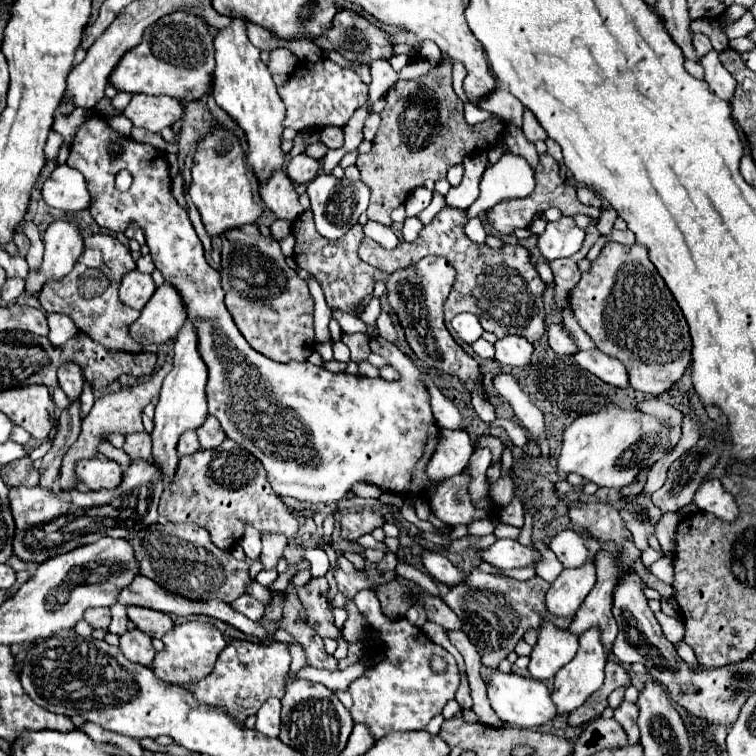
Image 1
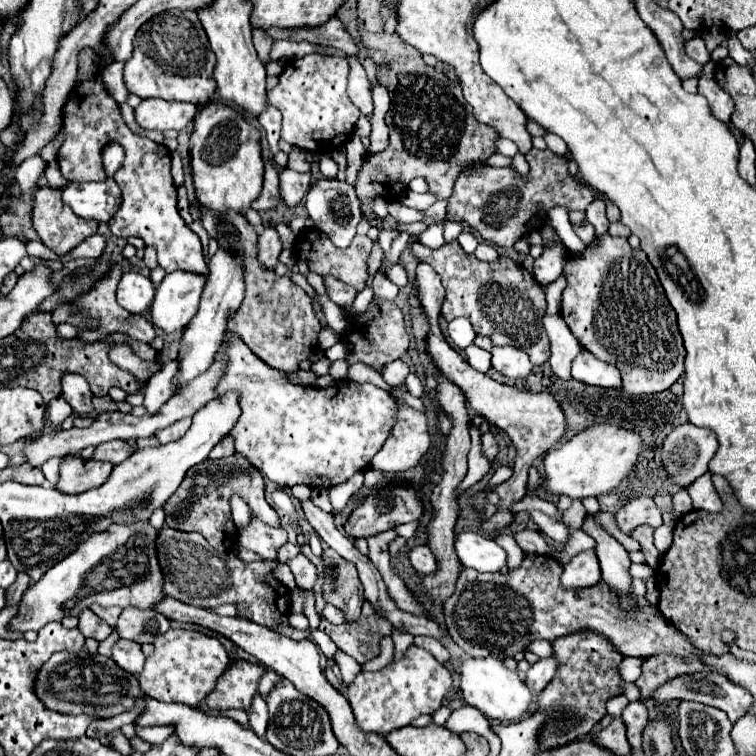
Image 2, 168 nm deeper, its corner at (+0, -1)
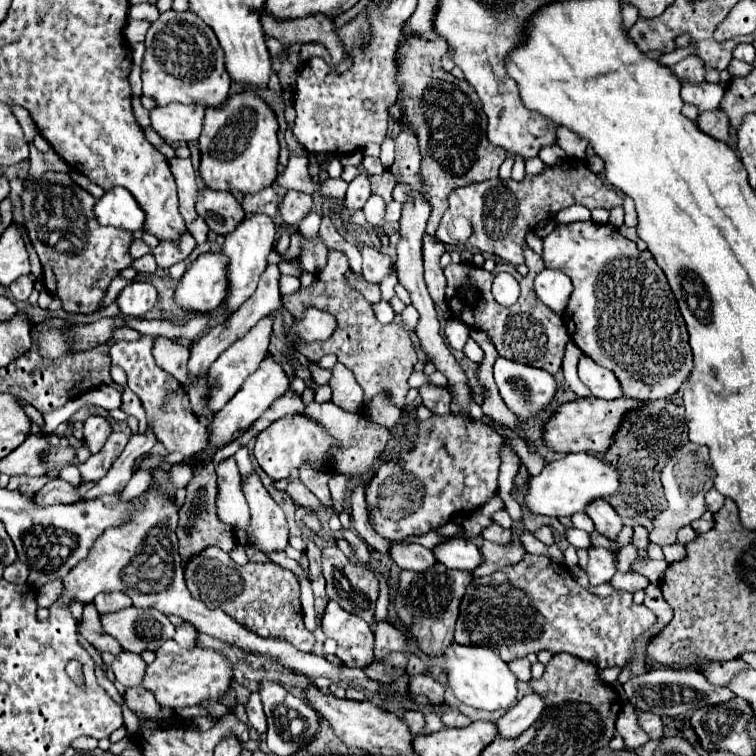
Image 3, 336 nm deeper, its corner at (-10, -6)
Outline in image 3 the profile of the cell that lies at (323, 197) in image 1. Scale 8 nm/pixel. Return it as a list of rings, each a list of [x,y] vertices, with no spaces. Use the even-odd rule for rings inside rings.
[[[358,244],[358,248],[360,248],[362,260],[364,260],[364,264],[362,264],[364,278],[368,278],[368,282],[382,282],[382,278],[392,270],[390,258],[368,244]]]

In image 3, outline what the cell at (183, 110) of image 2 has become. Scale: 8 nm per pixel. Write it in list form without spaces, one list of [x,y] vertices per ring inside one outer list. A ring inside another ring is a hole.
[[[166,104],[150,110],[150,126],[164,138],[172,142],[198,140],[202,132],[204,106],[186,104]]]

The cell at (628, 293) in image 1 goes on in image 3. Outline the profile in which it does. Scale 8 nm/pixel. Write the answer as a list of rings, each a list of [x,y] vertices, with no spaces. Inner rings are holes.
[[[572,222],[556,226],[544,238],[544,264],[546,268],[562,270],[572,280],[572,296],[564,310],[564,324],[576,346],[590,356],[596,364],[612,370],[622,384],[624,396],[632,400],[658,400],[668,398],[680,390],[692,372],[692,350],[688,344],[686,322],[678,310],[678,302],[666,282],[664,272],[654,262],[648,250],[640,252],[636,244],[624,238],[614,226],[588,222]]]

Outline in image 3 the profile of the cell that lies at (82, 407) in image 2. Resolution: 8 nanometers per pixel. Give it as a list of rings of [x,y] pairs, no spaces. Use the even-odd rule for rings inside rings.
[[[90,416],[84,422],[84,442],[88,444],[92,454],[96,454],[104,446],[110,434],[112,434],[112,428],[104,416]]]

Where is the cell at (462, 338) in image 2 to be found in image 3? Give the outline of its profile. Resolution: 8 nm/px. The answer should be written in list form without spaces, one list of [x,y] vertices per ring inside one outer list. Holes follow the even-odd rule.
[[[456,318],[448,320],[448,326],[446,326],[444,332],[446,332],[446,338],[448,338],[448,342],[454,350],[462,350],[464,344],[468,342],[468,338],[470,338],[468,326],[464,326],[464,322],[460,322]]]

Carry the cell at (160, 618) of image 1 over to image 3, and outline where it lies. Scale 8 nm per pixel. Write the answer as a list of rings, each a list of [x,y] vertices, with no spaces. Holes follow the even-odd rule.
[[[152,608],[120,610],[116,614],[102,616],[104,630],[114,636],[124,650],[142,654],[144,650],[158,650],[166,640],[174,636],[174,624],[168,616]]]

